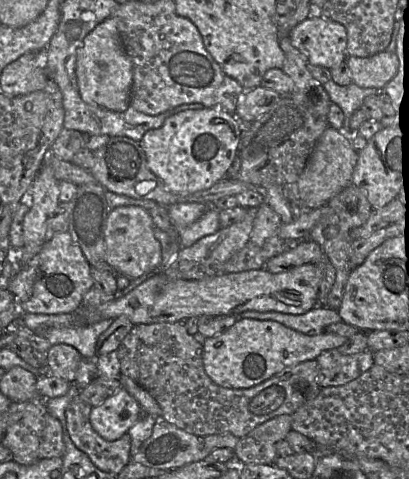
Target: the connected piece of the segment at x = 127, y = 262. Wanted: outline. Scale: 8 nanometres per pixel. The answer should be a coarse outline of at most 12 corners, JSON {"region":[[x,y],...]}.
{"region":[[109,212],[105,261],[132,280],[160,266],[149,212]]}

